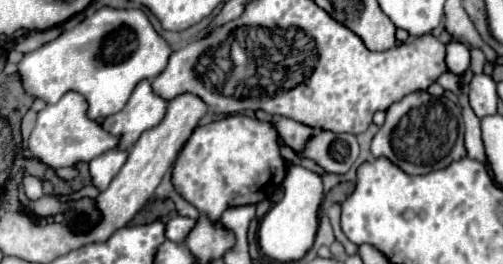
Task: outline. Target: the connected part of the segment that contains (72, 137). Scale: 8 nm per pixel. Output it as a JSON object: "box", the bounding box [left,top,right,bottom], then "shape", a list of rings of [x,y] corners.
{"box":[29,93,119,167],"shape":[[[67,93],[55,105],[47,105],[37,115],[35,129],[29,137],[31,155],[49,167],[69,167],[77,163],[89,163],[91,159],[119,147],[119,137],[107,133],[97,121],[87,117],[87,101],[79,93]]]}

